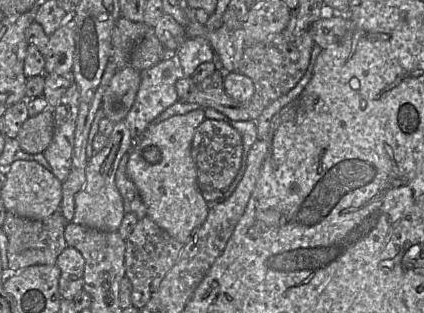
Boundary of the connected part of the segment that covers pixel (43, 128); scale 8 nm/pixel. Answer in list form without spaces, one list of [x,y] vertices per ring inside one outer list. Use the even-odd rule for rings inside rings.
[[[48,108],[29,118],[22,125],[17,140],[23,151],[29,154],[44,153],[54,133],[53,110]]]

